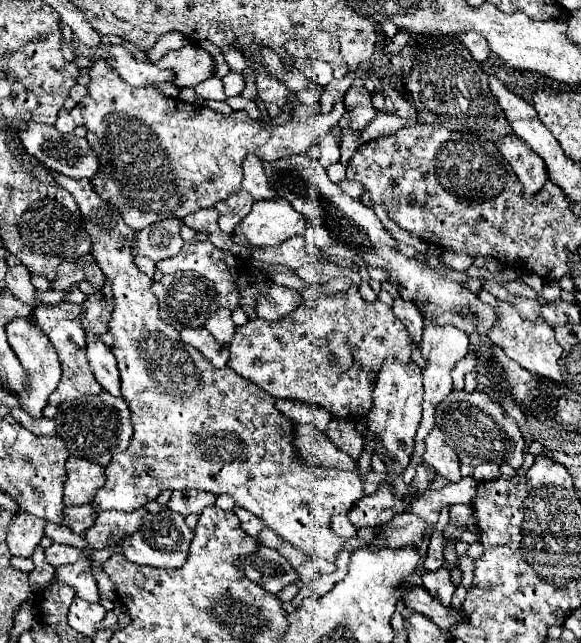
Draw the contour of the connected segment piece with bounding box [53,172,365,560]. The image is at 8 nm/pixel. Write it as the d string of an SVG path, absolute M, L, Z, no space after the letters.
M55 174L57 186L73 194L81 208L85 230L93 242L93 258L99 268L113 284L115 308L111 314L109 332L115 338L113 354L117 358L121 374L121 396L131 410L133 436L125 452L115 454L105 468L107 482L97 490L95 500L103 510L137 510L145 502L155 500L163 488L169 490L203 490L217 496L229 494L237 506L263 518L265 524L287 544L301 548L307 556L335 558L335 552L343 546L351 546L351 540L339 540L329 526L331 516L349 511L353 504L365 496L361 474L329 470L315 464L305 464L293 448L293 422L275 406L275 398L263 388L251 384L251 380L241 378L229 366L215 368L207 358L179 340L179 332L167 326L159 318L157 298L151 292L153 280L143 274L131 254L131 244L135 240L135 230L125 224L123 216L115 206L101 200L89 180L73 180L63 174Z

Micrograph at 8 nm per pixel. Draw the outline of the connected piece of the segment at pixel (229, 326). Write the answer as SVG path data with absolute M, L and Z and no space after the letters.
M219 308L207 322L205 328L213 334L213 338L221 344L229 344L235 334L235 324L231 318L231 312L227 308Z

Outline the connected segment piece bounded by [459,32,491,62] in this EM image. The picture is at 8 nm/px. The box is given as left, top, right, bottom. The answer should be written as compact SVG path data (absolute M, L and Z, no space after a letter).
M465 32L459 36L459 40L471 50L473 58L477 62L485 62L489 58L489 46L487 46L487 40L481 36L481 34L475 34L475 32Z

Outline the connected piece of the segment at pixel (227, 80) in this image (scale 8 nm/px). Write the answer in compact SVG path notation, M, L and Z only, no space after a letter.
M229 72L225 78L223 78L223 88L225 88L225 94L227 96L239 96L245 88L245 80L241 74L235 74L235 72Z

